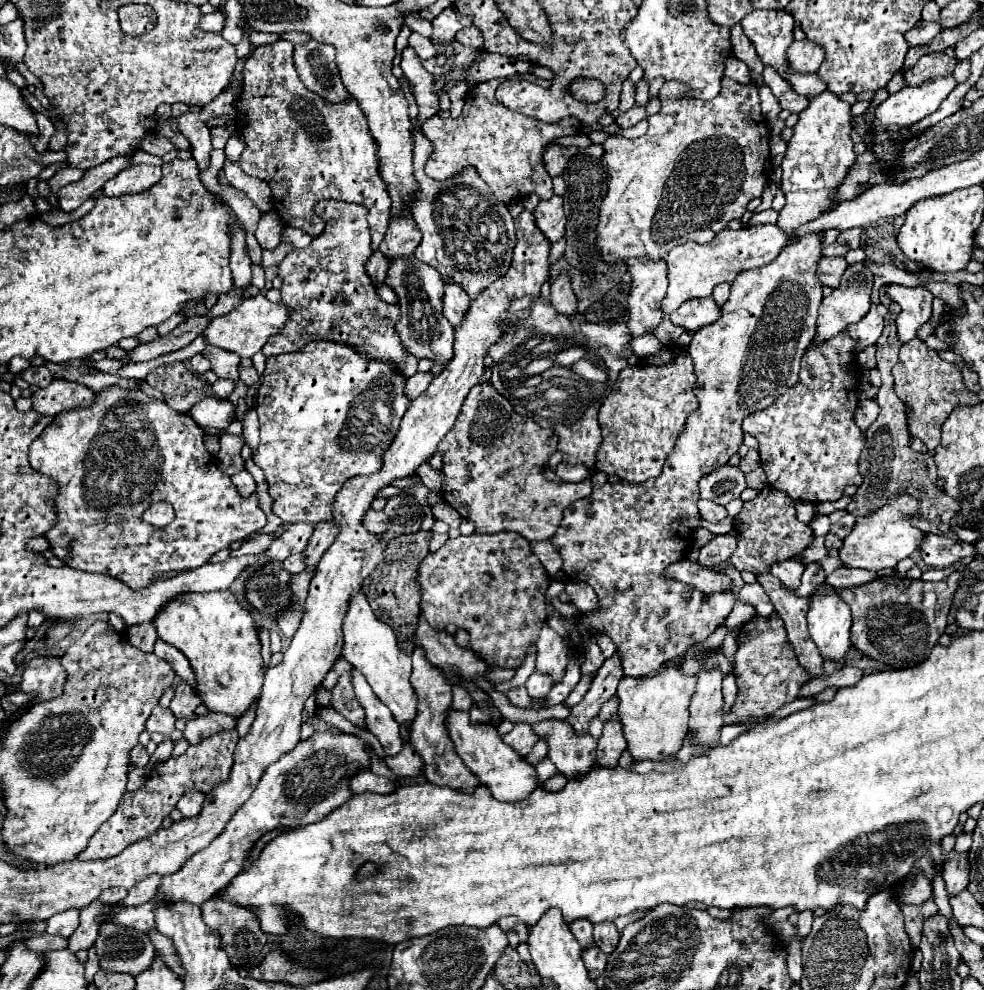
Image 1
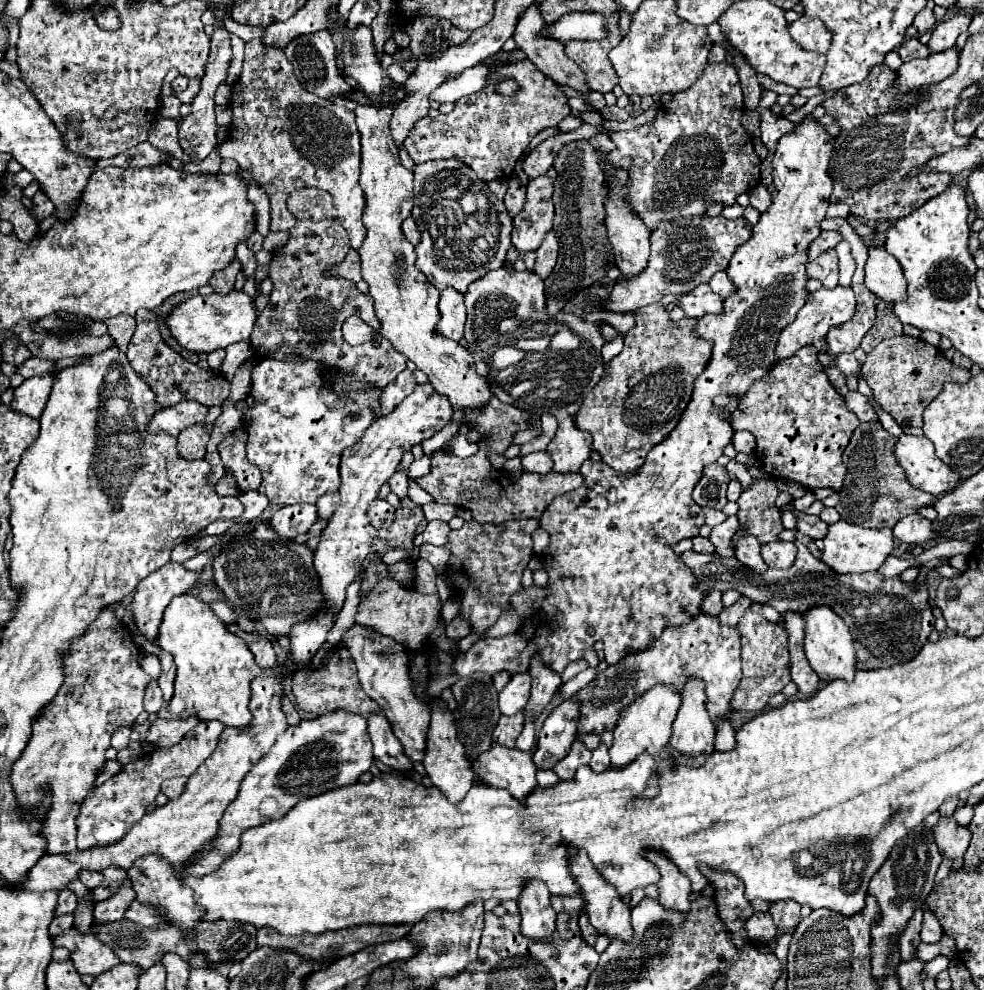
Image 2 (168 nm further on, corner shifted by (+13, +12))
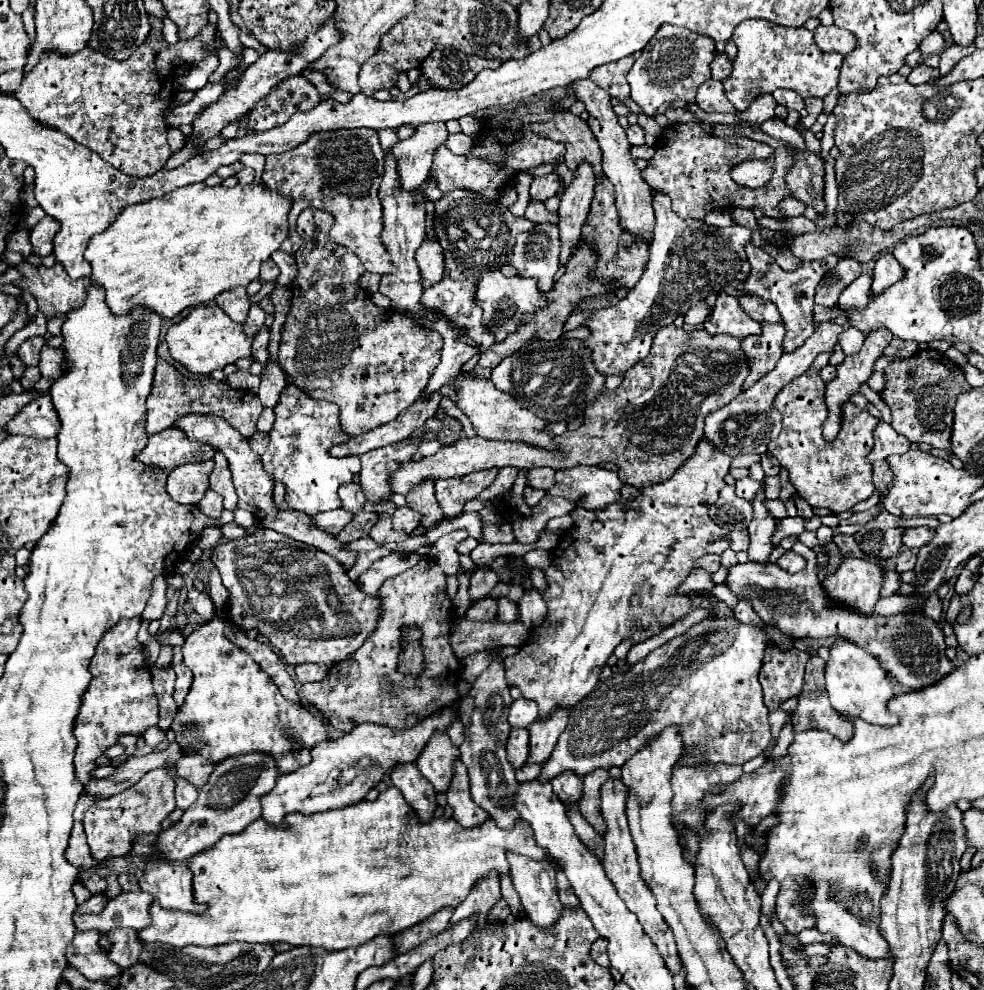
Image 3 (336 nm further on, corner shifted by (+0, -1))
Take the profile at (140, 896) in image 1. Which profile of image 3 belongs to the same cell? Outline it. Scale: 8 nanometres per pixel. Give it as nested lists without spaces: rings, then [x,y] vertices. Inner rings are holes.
[[[110,930],[108,938],[112,940],[112,948],[108,952],[108,958],[120,968],[120,972],[128,970],[138,962],[142,944],[136,938],[134,930]]]

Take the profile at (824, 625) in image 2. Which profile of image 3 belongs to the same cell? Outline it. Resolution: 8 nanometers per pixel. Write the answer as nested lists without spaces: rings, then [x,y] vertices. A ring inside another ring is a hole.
[[[838,638],[836,644],[830,648],[830,660],[826,664],[826,692],[838,714],[862,718],[878,726],[898,724],[898,716],[890,714],[886,708],[888,700],[896,696],[892,690],[892,682],[888,680],[888,674],[880,668],[880,662],[872,654],[868,654],[854,642]]]

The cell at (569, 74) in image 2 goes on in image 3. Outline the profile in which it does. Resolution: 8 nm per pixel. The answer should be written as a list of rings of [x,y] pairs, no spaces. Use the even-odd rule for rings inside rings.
[[[590,78],[588,80],[578,80],[572,84],[576,90],[576,98],[586,104],[586,110],[590,114],[588,126],[594,132],[600,150],[602,150],[602,160],[604,160],[604,176],[614,184],[616,190],[616,208],[620,212],[620,224],[626,228],[630,234],[642,238],[644,242],[652,242],[652,228],[654,228],[654,212],[652,212],[652,194],[650,186],[644,182],[640,170],[636,168],[632,156],[630,156],[630,142],[626,138],[624,128],[618,124],[618,116],[612,110],[610,104],[610,94],[602,88],[598,88]]]

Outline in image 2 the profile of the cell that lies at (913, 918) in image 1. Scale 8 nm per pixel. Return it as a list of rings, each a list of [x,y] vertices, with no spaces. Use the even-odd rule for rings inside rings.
[[[917,909],[911,917],[911,921],[907,921],[907,927],[901,931],[899,935],[899,951],[901,951],[901,959],[913,959],[915,947],[919,945],[919,931],[921,931],[921,921],[923,921],[923,911]]]

